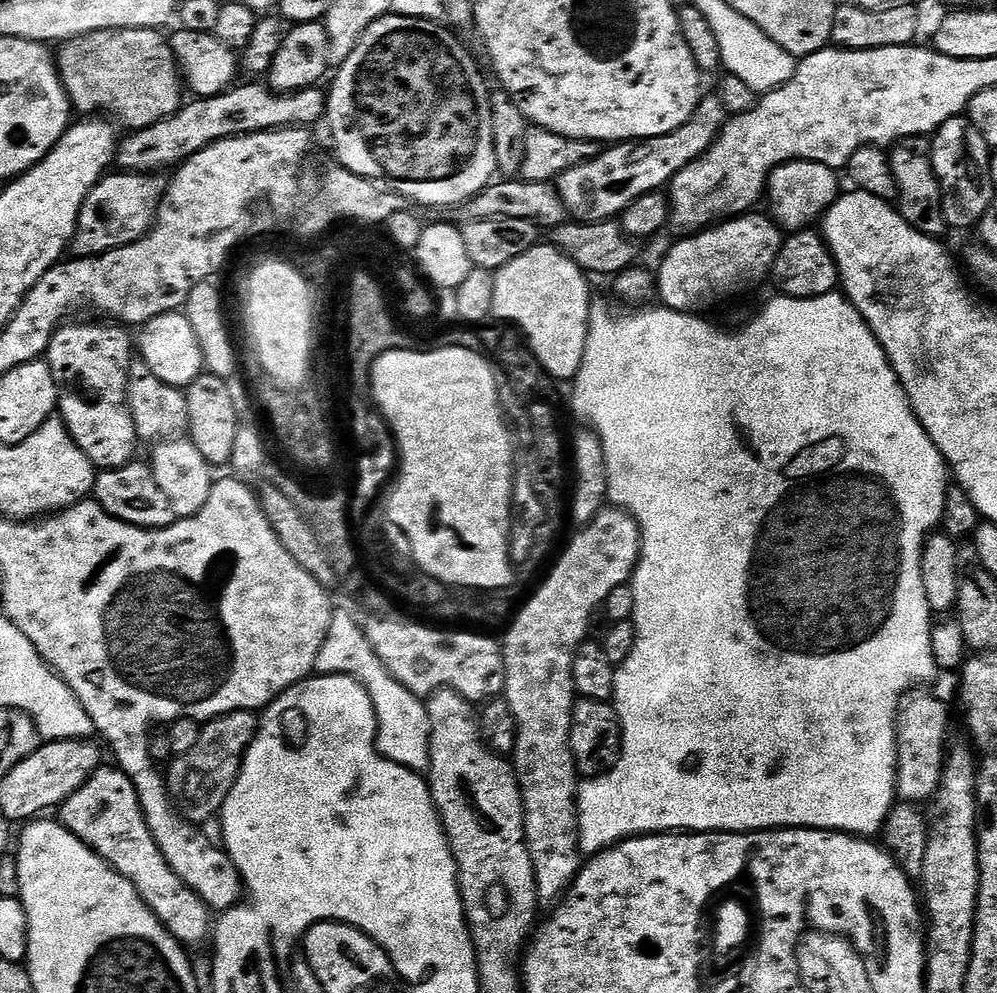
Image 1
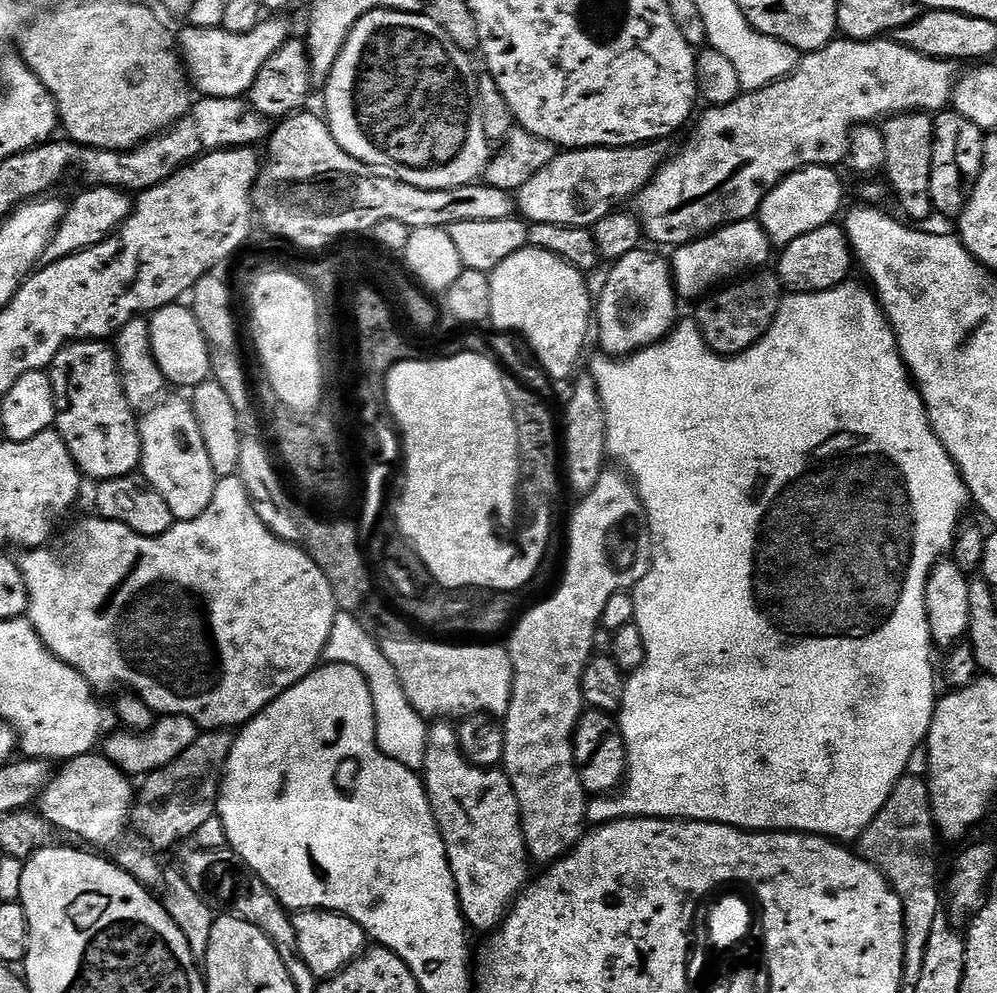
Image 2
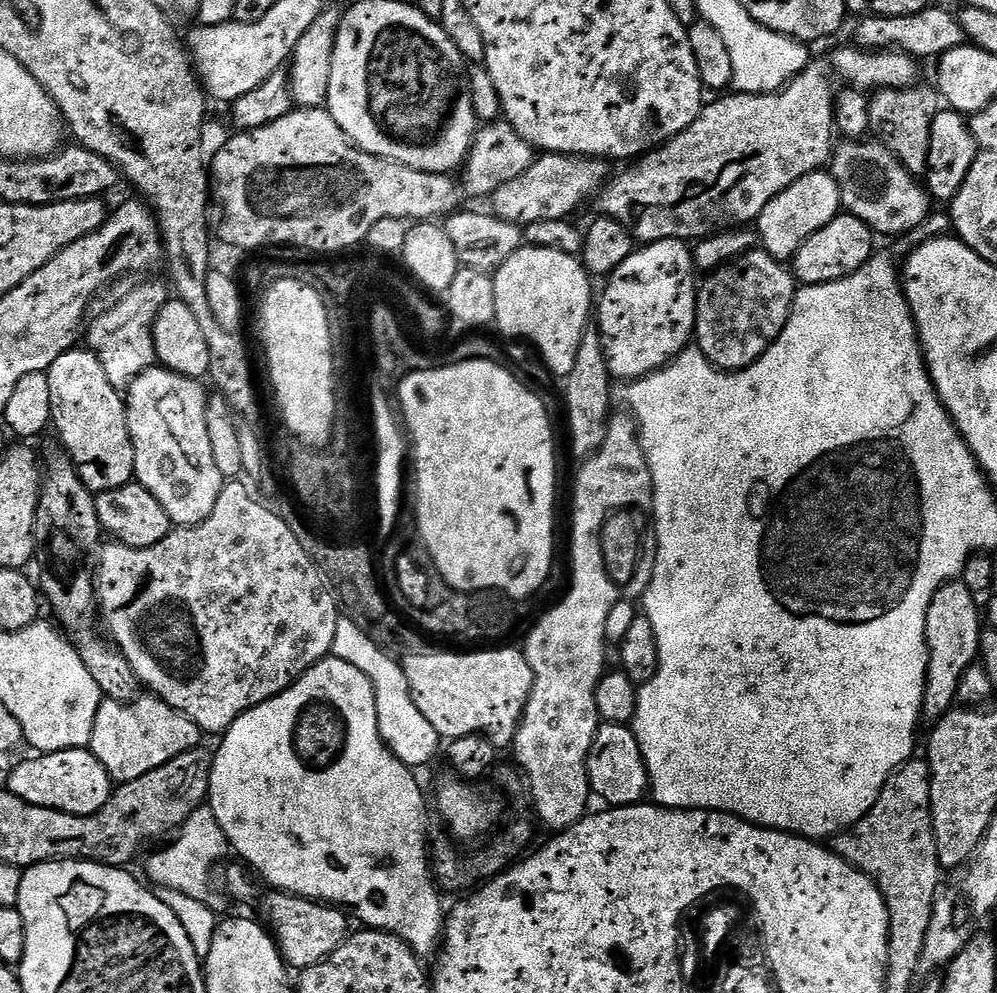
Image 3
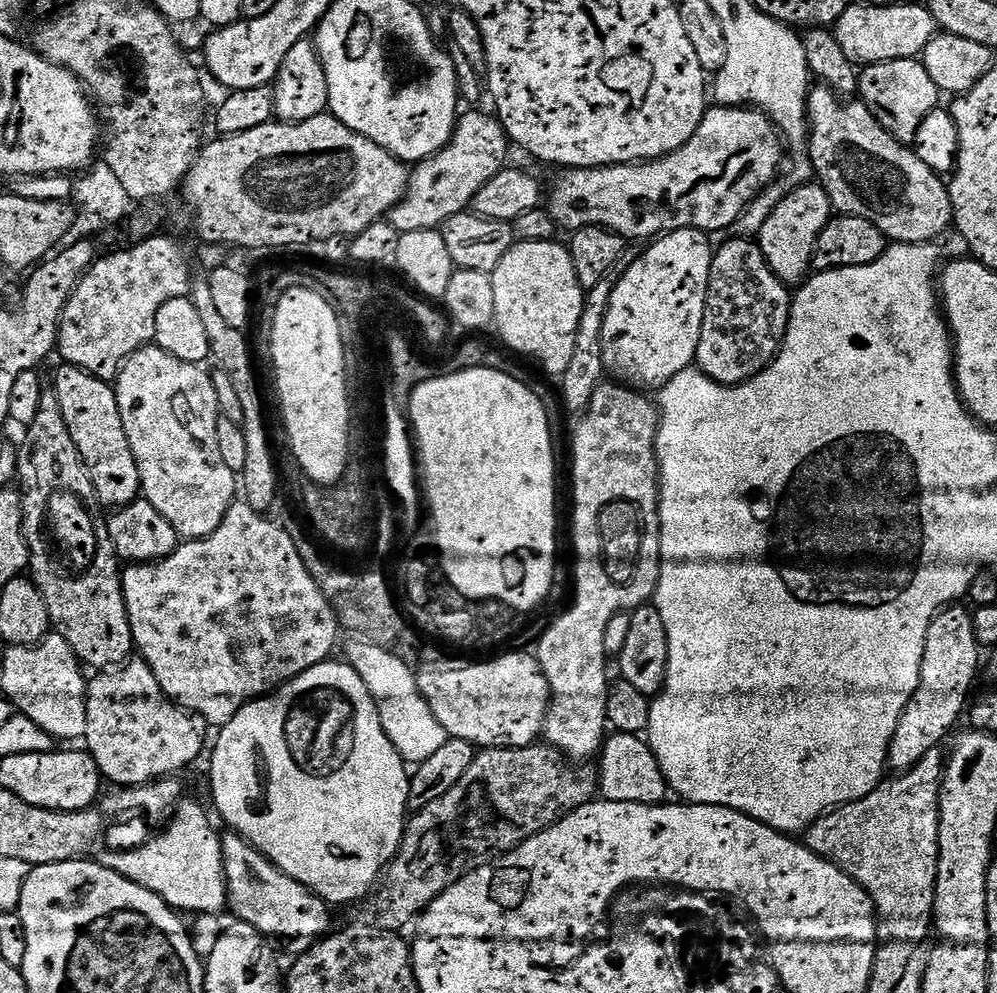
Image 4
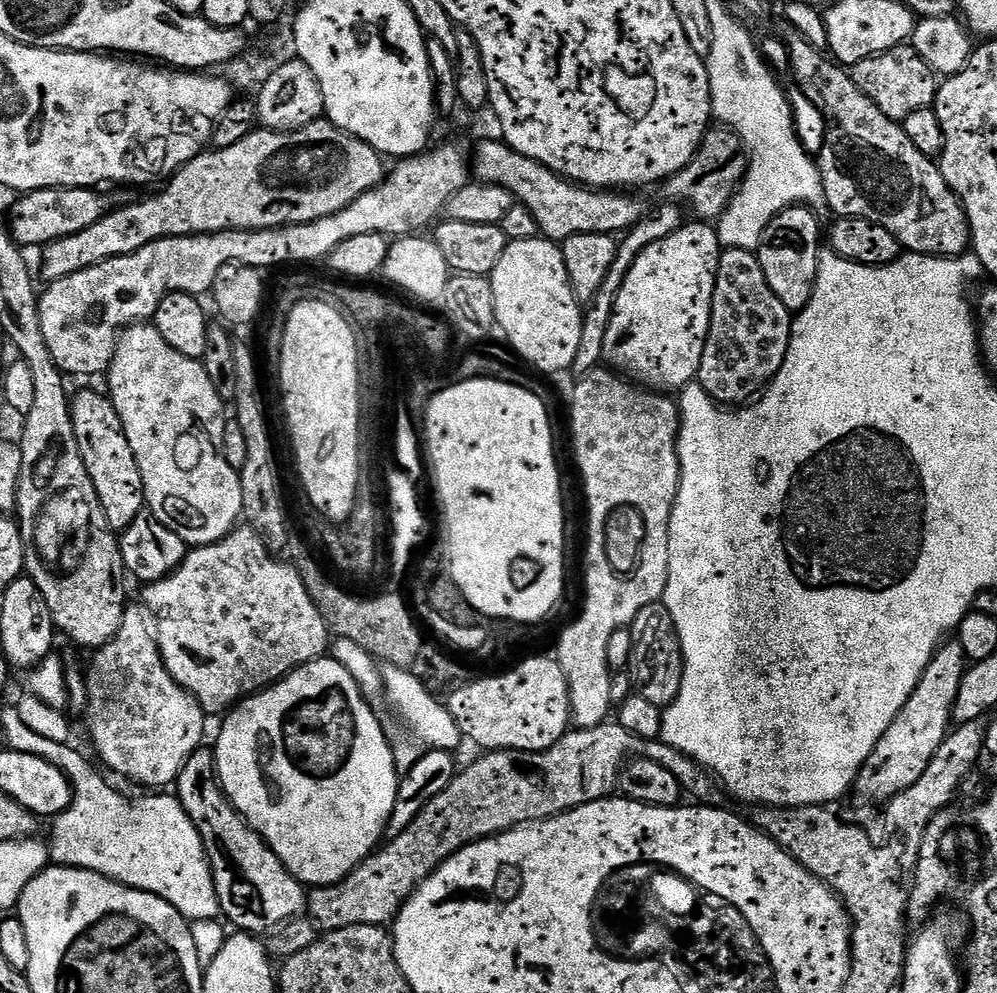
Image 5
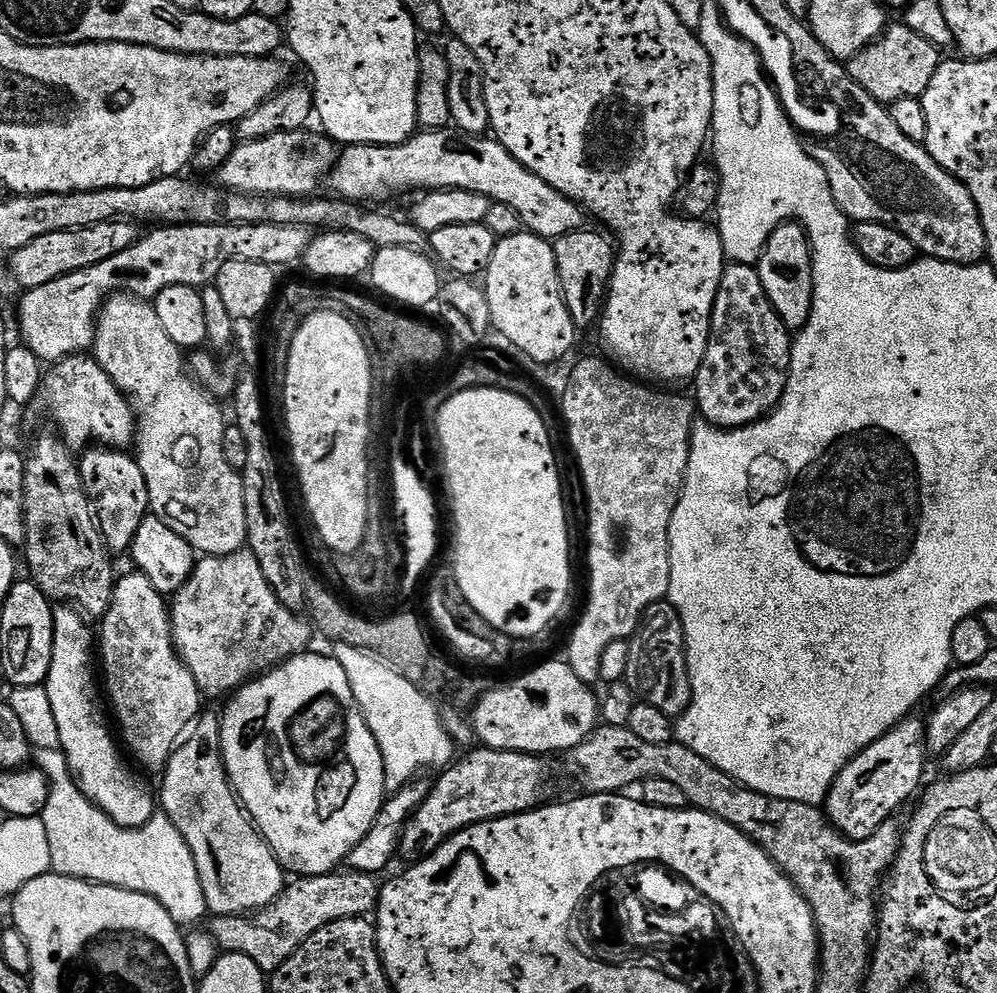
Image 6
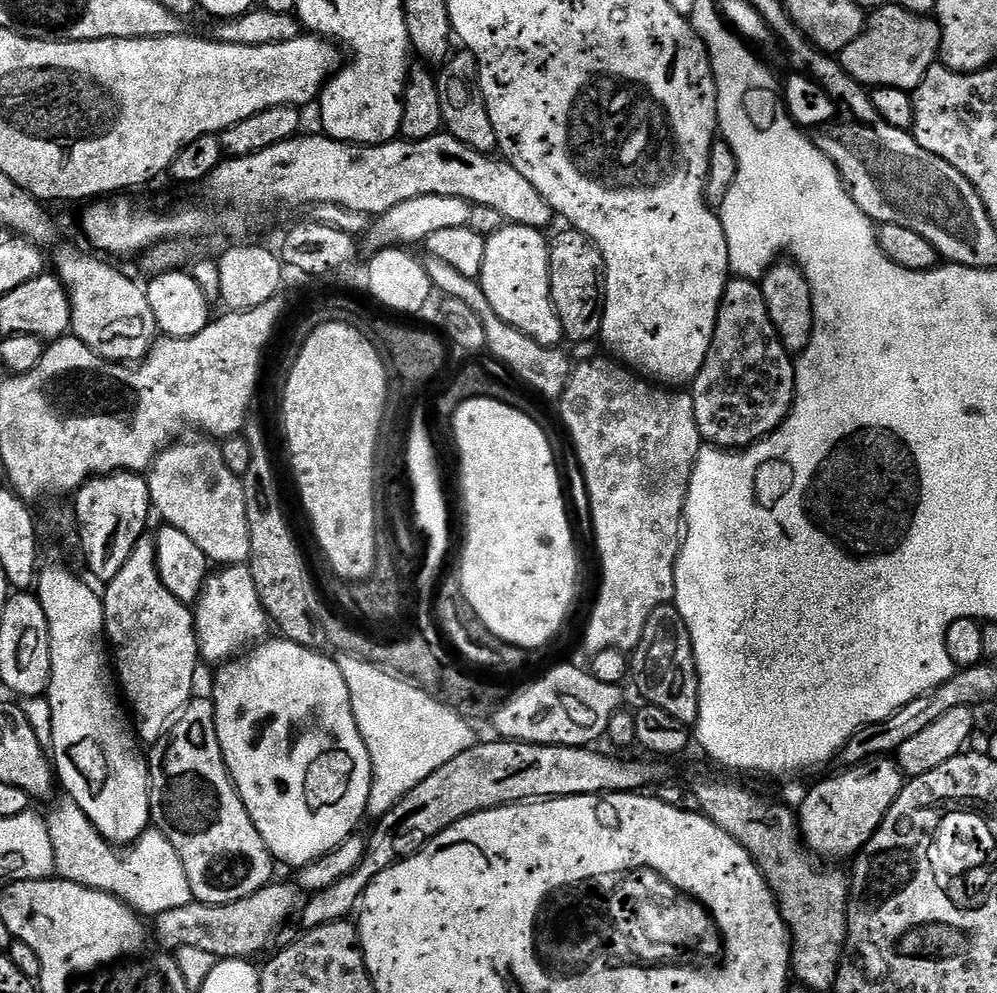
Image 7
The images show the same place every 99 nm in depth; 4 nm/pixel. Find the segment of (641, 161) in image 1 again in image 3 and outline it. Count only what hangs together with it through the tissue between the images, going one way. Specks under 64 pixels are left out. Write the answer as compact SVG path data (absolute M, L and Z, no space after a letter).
M559 152L537 155L526 174L520 174L518 178L494 190L490 198L491 215L521 226L543 220L569 219L573 215L571 212L578 211L580 204L586 203L588 199L589 203L608 183L608 164L609 161L604 158L566 156Z

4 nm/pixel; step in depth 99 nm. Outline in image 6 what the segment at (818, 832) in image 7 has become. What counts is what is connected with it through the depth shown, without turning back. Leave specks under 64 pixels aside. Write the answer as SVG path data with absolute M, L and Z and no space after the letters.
M905 718L892 731L878 738L869 748L864 748L836 776L828 792L826 815L850 840L868 840L880 831L887 820L893 819L896 811L921 791L920 779L924 776L925 721Z

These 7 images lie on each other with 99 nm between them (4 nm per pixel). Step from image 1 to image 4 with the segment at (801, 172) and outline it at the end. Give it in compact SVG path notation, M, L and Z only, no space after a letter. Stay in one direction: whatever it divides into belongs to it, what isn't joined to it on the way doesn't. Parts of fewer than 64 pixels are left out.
M804 182L793 192L785 191L779 202L764 217L764 225L758 233L758 243L770 270L789 286L799 286L809 279L813 271L812 255L818 242L818 234L828 225L834 209L826 190L818 182Z

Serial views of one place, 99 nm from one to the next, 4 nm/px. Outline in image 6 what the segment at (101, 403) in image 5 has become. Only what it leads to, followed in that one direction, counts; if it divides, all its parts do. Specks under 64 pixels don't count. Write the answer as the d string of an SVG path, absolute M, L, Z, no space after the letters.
M92 446L79 457L78 463L84 489L92 502L96 523L100 526L109 553L127 553L134 542L134 534L138 534L138 526L142 526L144 517L150 512L146 478L142 478L135 455L124 450Z

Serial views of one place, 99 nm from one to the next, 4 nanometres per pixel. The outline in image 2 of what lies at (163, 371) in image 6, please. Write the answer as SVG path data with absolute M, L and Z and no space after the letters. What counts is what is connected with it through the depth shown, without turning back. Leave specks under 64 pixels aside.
M161 399L139 417L140 468L150 487L158 490L170 506L173 521L193 520L210 506L218 478L214 466L210 466L210 454L206 454L206 442L202 442L202 430L198 430L191 403L187 399L168 399Z

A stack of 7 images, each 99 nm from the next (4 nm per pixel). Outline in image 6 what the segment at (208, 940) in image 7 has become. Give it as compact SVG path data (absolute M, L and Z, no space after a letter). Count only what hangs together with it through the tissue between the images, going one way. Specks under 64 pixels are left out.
M337 870L321 876L301 876L293 879L280 897L268 908L242 916L212 916L206 931L221 953L242 954L254 962L260 971L271 974L322 926L355 916L367 917L375 913L380 902L381 881L370 872Z

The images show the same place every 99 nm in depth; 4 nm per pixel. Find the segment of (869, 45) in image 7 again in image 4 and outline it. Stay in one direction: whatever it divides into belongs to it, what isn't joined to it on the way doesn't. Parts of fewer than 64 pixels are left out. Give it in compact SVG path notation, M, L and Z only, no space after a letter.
M923 59L891 60L861 67L858 72L860 86L859 103L865 104L882 122L882 130L890 134L898 142L911 146L918 134L918 126L922 124L926 114L941 107L942 93L940 87L930 78Z

